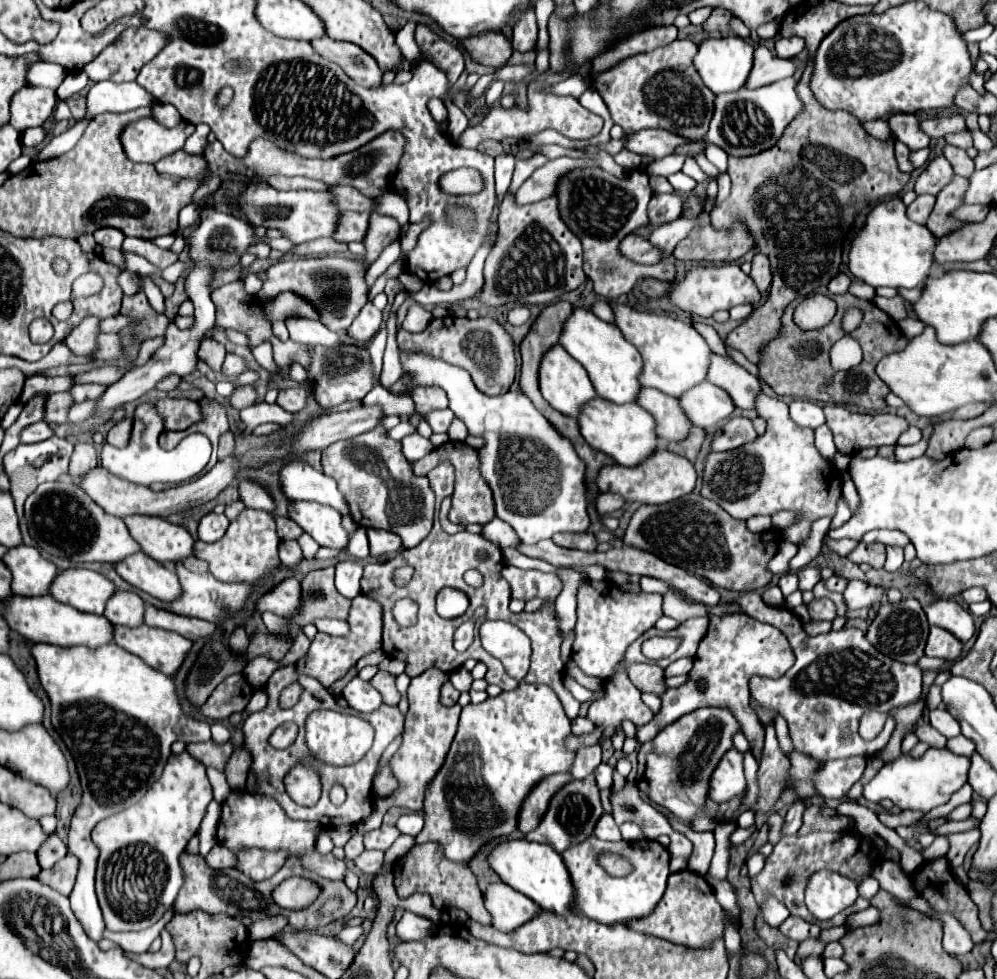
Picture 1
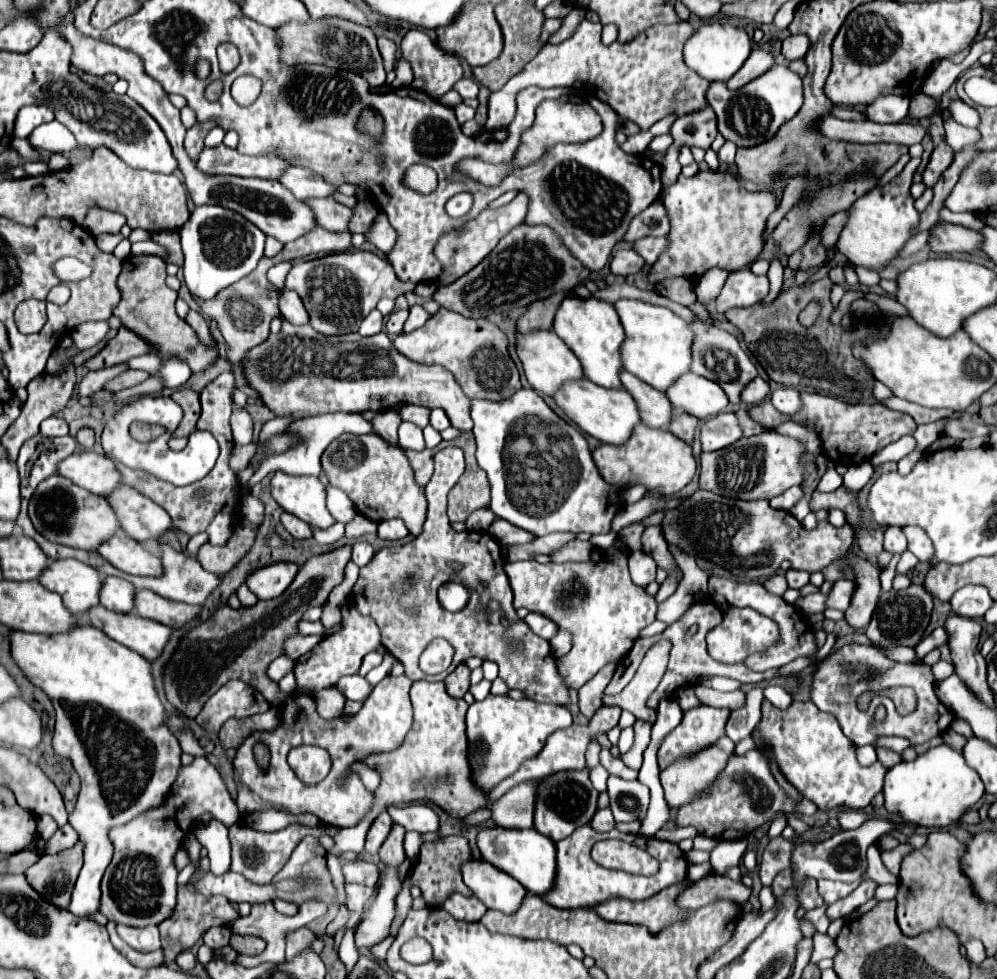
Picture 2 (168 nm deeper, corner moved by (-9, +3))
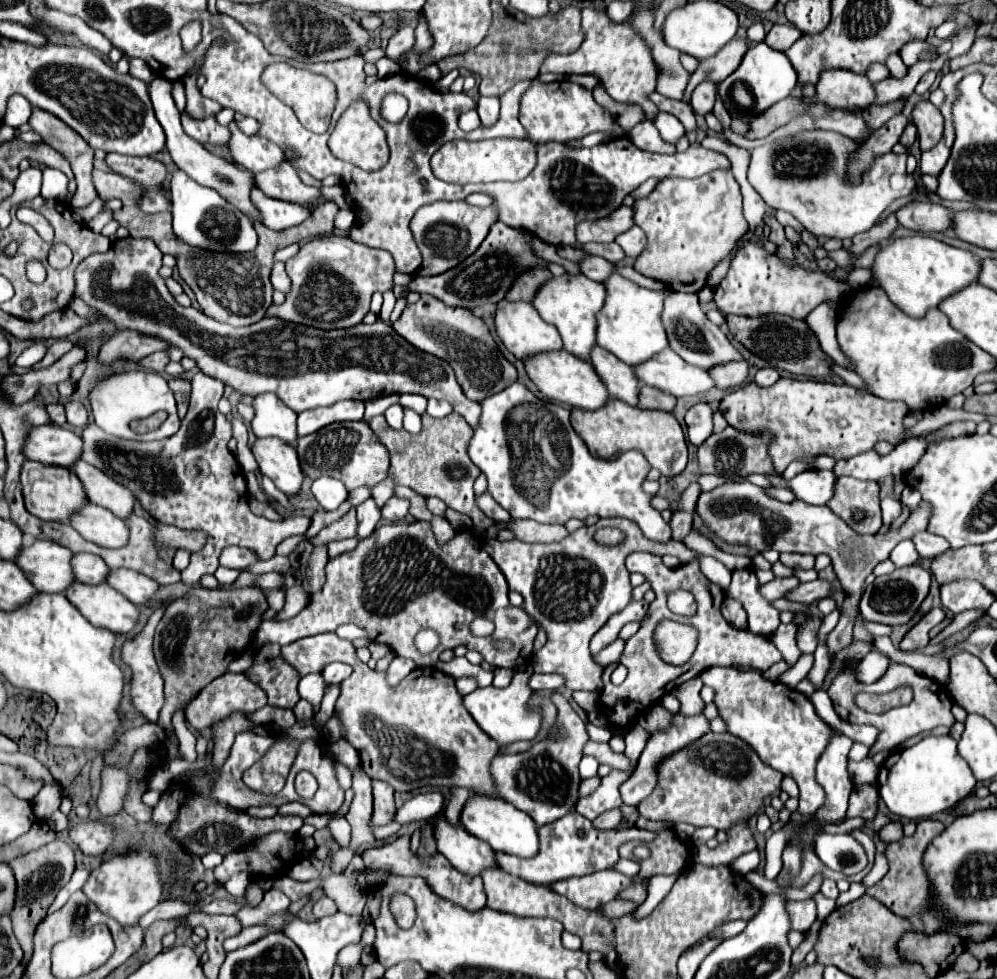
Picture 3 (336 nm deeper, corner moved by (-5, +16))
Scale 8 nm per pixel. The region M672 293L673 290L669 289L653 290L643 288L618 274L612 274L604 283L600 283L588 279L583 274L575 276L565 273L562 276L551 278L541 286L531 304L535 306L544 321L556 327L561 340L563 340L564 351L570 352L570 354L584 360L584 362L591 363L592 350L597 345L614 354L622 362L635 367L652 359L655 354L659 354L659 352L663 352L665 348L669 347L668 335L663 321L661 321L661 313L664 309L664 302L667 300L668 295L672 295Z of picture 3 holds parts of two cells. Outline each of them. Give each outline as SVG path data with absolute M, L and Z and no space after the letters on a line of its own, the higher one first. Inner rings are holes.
M565 273L551 278L541 286L531 304L544 321L556 327L563 340L564 351L591 363L592 350L597 345L597 313L604 306L606 295L603 283L594 282L583 274L575 276Z
M618 274L609 276L603 284L607 295L604 306L597 313L597 346L611 352L632 367L643 364L669 347L661 313L664 302L668 295L672 295L673 290L643 288Z

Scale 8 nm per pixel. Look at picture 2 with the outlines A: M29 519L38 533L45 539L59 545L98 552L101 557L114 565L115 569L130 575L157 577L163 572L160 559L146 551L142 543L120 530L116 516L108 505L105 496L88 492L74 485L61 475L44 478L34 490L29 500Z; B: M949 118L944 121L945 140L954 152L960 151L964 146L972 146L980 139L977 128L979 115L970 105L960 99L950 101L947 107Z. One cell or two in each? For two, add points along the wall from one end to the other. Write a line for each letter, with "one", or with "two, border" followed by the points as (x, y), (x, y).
A: two, border (119, 531), (116, 531), (104, 540), (96, 548), (97, 551)
B: two, border (950, 118), (965, 126), (976, 128)

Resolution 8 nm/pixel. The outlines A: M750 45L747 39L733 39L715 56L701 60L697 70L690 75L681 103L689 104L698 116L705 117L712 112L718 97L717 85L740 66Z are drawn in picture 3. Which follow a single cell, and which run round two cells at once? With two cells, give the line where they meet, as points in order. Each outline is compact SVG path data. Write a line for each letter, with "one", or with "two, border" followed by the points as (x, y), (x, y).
A: two, border (717, 84), (711, 80), (702, 81), (691, 92), (688, 100), (689, 103)

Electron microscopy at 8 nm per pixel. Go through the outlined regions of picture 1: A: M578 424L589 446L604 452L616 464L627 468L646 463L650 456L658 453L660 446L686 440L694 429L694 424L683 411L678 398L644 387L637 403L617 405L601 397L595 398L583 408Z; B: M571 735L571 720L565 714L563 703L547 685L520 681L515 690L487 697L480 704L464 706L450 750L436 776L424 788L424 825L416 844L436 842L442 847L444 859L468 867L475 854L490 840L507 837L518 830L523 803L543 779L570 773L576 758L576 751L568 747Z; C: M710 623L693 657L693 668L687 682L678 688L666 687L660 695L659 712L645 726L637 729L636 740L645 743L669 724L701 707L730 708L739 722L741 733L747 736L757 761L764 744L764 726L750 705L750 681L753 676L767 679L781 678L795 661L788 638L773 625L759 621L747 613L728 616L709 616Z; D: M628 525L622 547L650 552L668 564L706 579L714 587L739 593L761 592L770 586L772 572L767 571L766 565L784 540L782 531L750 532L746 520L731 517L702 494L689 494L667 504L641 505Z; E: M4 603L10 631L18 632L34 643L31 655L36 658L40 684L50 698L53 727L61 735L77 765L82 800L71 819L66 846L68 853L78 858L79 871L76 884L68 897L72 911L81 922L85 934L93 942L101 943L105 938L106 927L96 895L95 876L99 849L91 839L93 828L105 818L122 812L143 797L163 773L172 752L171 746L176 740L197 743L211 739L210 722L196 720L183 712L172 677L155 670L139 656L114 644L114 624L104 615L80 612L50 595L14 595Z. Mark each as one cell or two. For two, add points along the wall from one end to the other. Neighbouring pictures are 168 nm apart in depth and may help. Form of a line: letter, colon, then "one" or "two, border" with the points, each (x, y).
A: two, border (637, 403), (654, 418), (655, 430), (661, 445)
B: one
C: one
D: one
E: two, border (34, 643), (43, 642), (61, 646), (83, 646), (91, 650), (111, 642), (113, 643)

